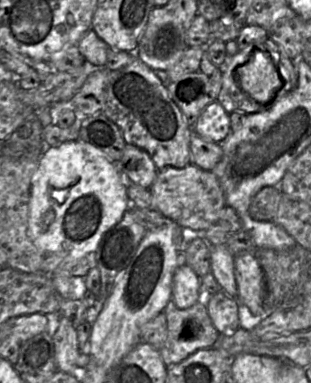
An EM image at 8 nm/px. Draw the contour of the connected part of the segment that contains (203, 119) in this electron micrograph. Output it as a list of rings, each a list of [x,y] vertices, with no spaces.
[[[215,100],[200,113],[192,131],[207,141],[221,143],[231,133],[230,114]]]

